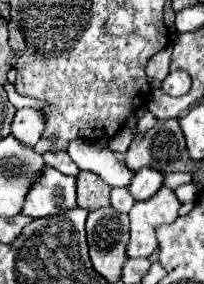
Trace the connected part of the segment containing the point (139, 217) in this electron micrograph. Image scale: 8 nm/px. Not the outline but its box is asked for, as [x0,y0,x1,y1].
[126,186,180,258]

